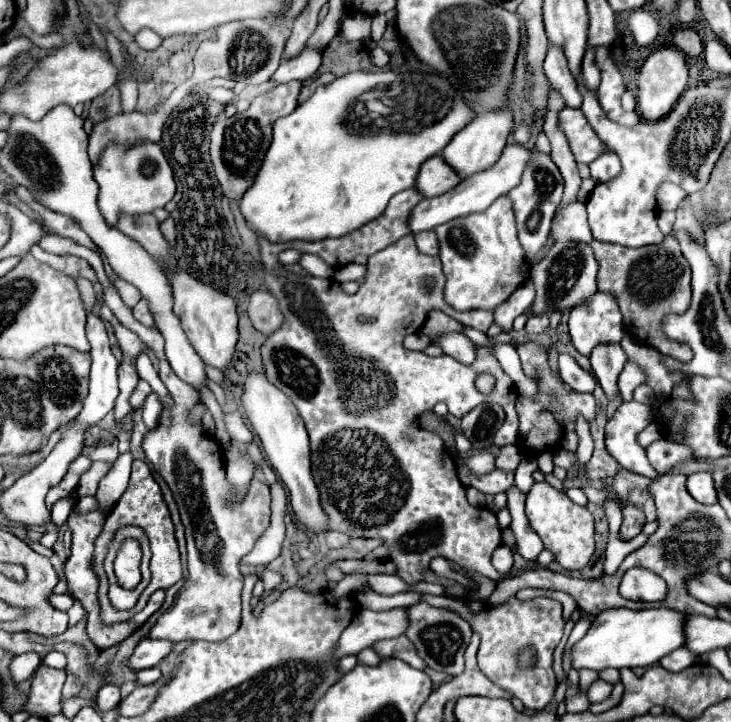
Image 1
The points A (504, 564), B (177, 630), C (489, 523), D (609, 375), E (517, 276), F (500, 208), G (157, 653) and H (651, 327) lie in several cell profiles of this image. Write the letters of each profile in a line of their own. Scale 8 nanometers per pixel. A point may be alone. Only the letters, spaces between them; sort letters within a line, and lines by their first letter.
A
B
C
D
E F
G
H

